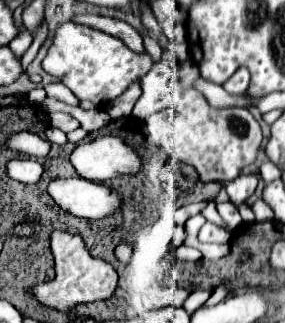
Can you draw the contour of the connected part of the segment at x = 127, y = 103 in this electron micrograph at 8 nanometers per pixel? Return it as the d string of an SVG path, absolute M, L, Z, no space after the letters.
M136 81L136 83L132 83L132 87L124 95L120 95L120 99L114 99L110 103L107 109L108 114L113 120L128 117L132 113L132 107L134 107L138 97L140 97L140 85Z

